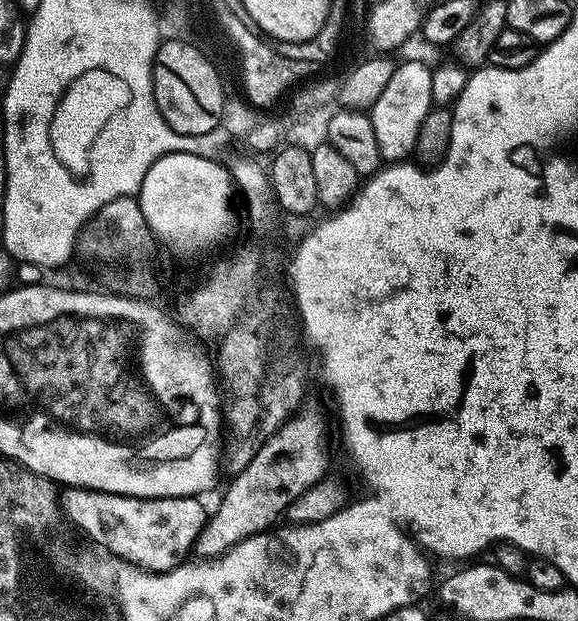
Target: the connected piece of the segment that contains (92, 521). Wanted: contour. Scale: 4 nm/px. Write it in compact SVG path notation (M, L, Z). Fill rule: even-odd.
M68 487L60 494L60 508L88 541L96 541L129 565L149 573L168 573L193 552L193 545L206 524L204 505L195 497L127 497L121 493L103 493L97 489Z

